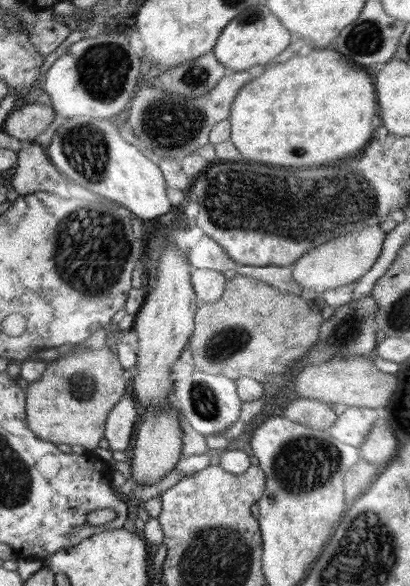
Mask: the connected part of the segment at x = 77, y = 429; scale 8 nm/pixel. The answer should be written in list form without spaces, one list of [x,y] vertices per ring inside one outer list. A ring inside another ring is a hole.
[[[87,348],[81,351],[67,351],[56,360],[46,364],[43,375],[33,383],[29,383],[26,391],[26,420],[29,429],[38,438],[45,441],[85,447],[87,451],[99,452],[99,442],[104,438],[106,419],[115,404],[125,394],[130,384],[123,378],[124,369],[114,350]]]

